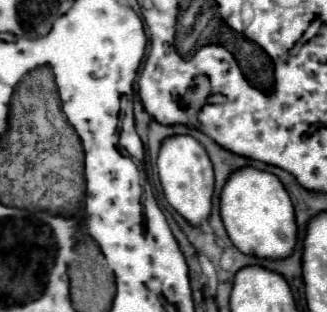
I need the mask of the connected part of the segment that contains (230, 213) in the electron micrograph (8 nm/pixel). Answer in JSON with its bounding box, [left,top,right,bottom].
[219,165,297,259]

